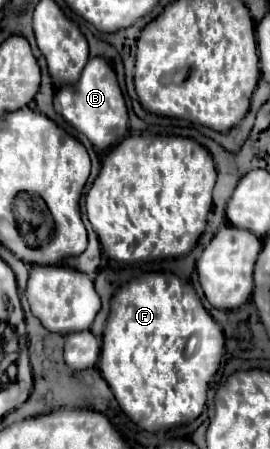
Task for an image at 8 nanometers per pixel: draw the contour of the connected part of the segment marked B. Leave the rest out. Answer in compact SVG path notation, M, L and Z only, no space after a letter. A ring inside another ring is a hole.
M91 57L79 77L73 85L63 85L55 93L55 111L65 117L67 123L71 123L79 133L87 135L87 139L99 147L109 149L115 143L119 143L127 133L127 105L123 99L123 93L119 89L115 71L111 65L101 57Z

